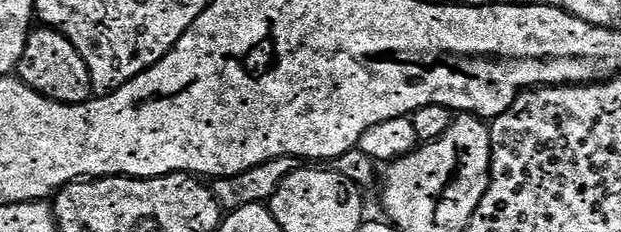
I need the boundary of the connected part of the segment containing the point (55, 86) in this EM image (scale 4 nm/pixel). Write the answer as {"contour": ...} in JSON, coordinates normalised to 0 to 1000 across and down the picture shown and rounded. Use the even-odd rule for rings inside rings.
{"contour":[[[85,125],[50,129],[42,159],[39,228],[26,293],[27,336],[53,384],[72,409],[76,427],[89,427],[93,444],[137,444],[147,422],[148,362],[145,302],[113,177],[95,134]]]}

